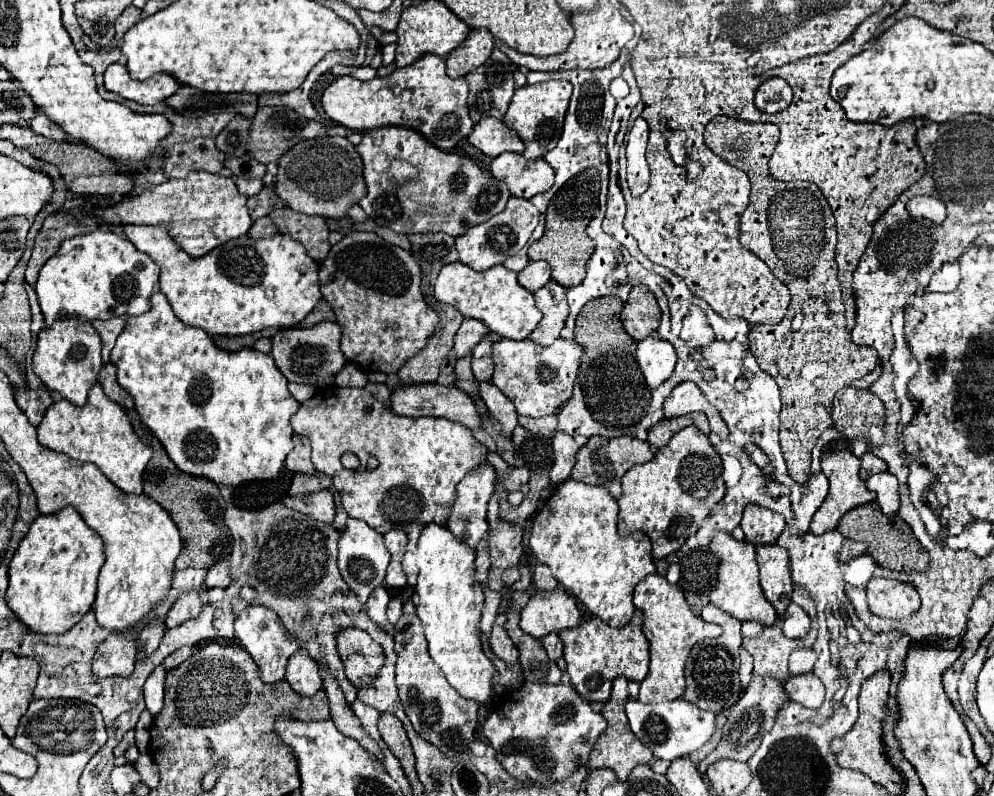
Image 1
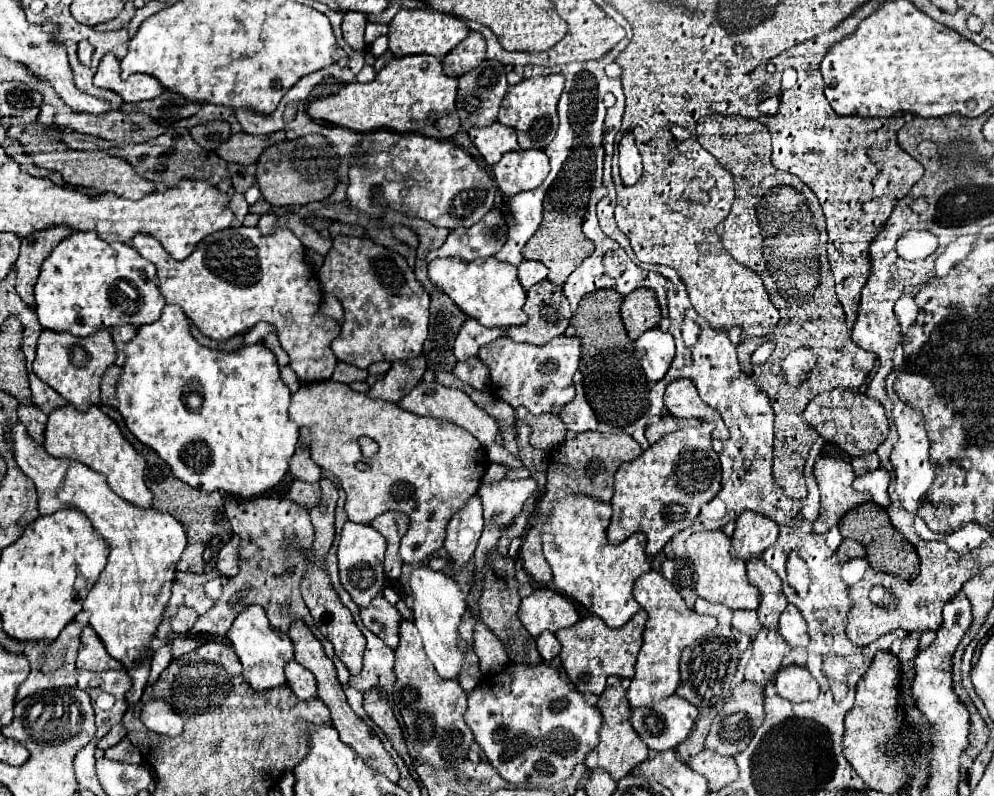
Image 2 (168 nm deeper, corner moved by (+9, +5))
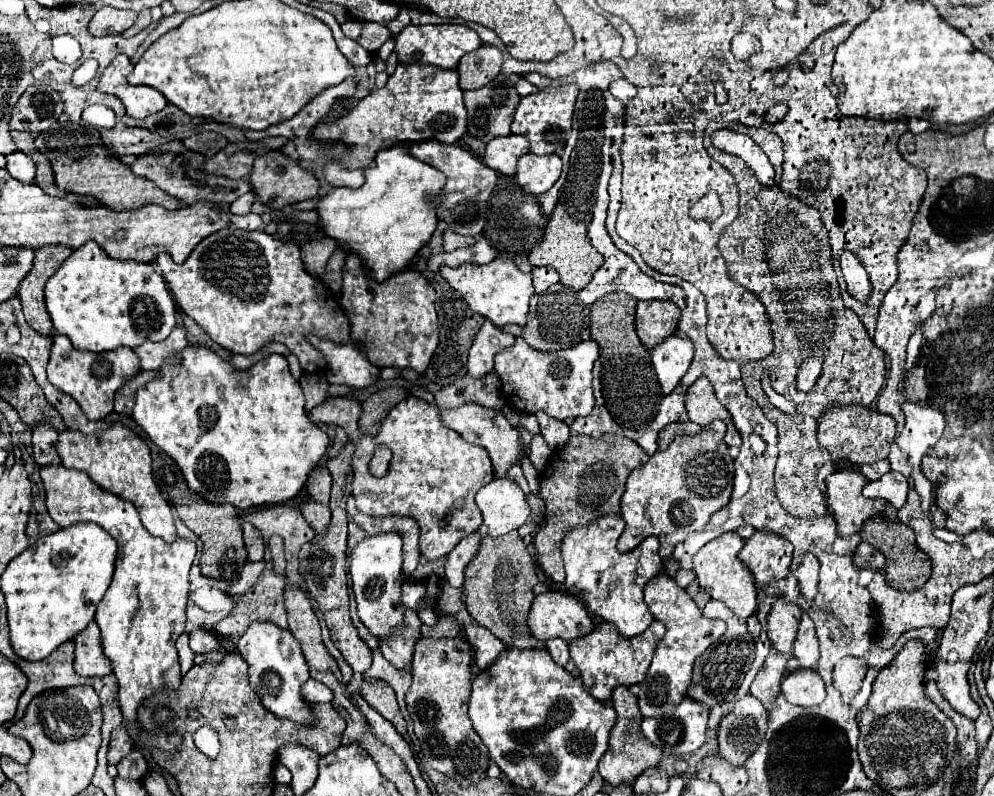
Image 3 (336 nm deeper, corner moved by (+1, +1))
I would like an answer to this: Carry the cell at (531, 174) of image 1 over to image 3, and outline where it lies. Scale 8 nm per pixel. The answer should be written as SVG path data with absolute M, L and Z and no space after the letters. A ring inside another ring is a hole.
M532 152L524 154L518 160L518 170L516 170L516 182L526 190L528 194L540 196L542 192L550 190L556 180L560 178L562 172L562 160L560 156L536 156Z

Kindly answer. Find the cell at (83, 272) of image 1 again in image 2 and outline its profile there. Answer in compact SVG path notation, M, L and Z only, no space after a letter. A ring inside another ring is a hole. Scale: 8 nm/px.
M72 232L66 240L62 240L52 254L42 262L40 276L34 286L36 296L36 314L42 324L42 328L54 330L54 332L68 332L72 336L88 336L98 328L110 328L120 324L150 324L154 322L164 306L164 300L160 298L158 286L156 286L156 266L148 260L144 260L136 248L130 244L114 242L108 244L106 240L100 240L94 232Z

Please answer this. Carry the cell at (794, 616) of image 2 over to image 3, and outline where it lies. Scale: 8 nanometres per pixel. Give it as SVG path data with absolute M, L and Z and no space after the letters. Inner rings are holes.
M802 614L802 618L800 618L792 656L800 662L800 668L816 668L816 662L820 658L818 638L814 634L814 624L810 622L808 614Z

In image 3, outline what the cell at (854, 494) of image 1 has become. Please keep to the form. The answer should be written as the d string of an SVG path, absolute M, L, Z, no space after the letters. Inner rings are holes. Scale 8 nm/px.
M840 470L826 478L826 504L836 518L840 536L852 536L862 530L866 520L884 514L884 500L862 496L866 484L868 478L852 470Z

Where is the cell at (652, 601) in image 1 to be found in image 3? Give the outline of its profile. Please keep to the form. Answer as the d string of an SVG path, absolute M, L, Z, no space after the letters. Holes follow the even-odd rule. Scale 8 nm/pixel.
M660 572L654 576L646 588L644 588L644 600L648 604L648 610L656 620L660 620L666 626L666 634L658 644L658 650L654 654L654 660L648 668L648 674L644 682L640 684L638 694L638 706L644 718L662 718L670 714L684 698L686 690L692 680L692 664L694 660L714 642L720 640L720 636L726 630L726 624L722 620L708 620L702 616L700 608L694 604L694 600L686 594L684 588L680 588L674 578Z

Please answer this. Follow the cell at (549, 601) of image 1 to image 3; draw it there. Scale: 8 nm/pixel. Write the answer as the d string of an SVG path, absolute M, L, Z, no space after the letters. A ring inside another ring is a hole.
M552 590L534 598L528 614L528 628L530 634L540 642L550 638L572 642L588 636L594 630L594 624L578 598Z

